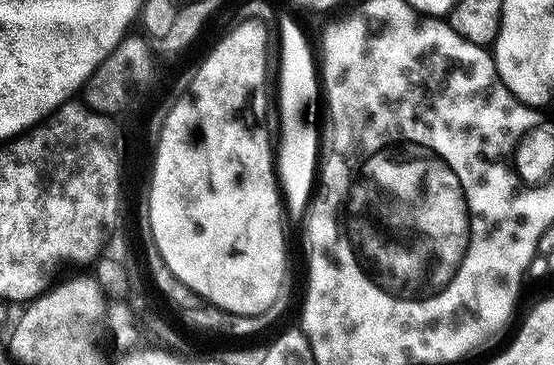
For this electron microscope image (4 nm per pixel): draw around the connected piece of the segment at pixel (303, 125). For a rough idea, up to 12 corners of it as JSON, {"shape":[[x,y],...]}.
{"shape":[[279,21],[276,178],[288,216],[314,194],[321,131],[317,63]]}

